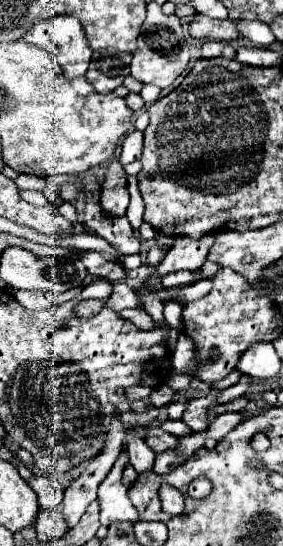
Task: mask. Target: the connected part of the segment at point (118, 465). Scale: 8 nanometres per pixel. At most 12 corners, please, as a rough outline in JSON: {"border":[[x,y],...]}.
{"border":[[123,451],[99,487],[101,525],[139,521],[121,473]]}

